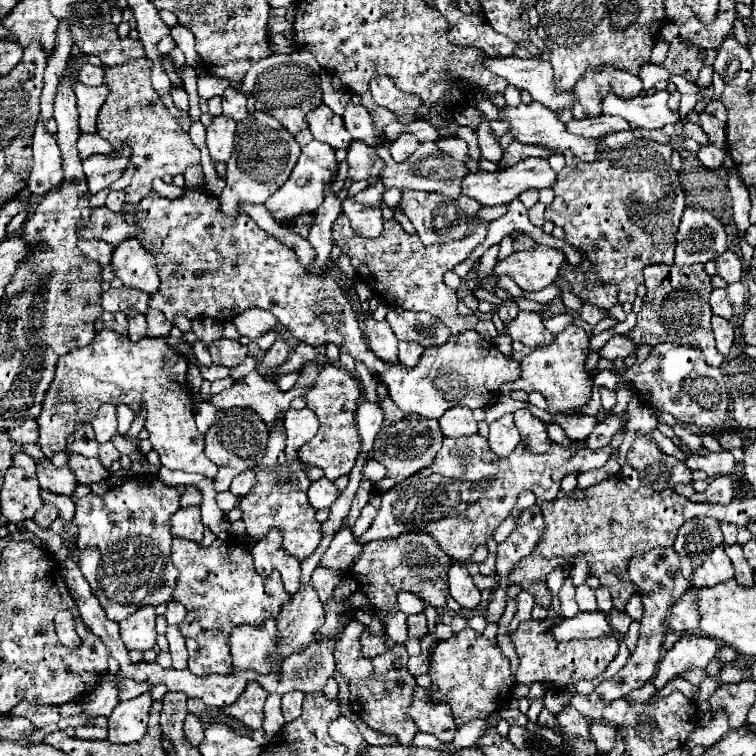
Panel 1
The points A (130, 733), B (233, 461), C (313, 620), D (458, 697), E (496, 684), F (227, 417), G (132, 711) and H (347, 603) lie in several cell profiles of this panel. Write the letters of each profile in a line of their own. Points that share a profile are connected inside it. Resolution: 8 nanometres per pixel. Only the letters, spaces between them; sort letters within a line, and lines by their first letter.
A G
B F
C
D E
H

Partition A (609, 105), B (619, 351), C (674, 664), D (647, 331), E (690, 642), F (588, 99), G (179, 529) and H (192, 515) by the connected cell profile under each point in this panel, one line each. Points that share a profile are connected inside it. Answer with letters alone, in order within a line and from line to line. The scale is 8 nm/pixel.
A
B
C E
D
F
G H

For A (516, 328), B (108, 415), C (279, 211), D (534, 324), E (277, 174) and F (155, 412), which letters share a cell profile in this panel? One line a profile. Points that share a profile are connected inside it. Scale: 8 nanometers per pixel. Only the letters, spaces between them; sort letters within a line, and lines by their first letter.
A D
B
C
E
F

